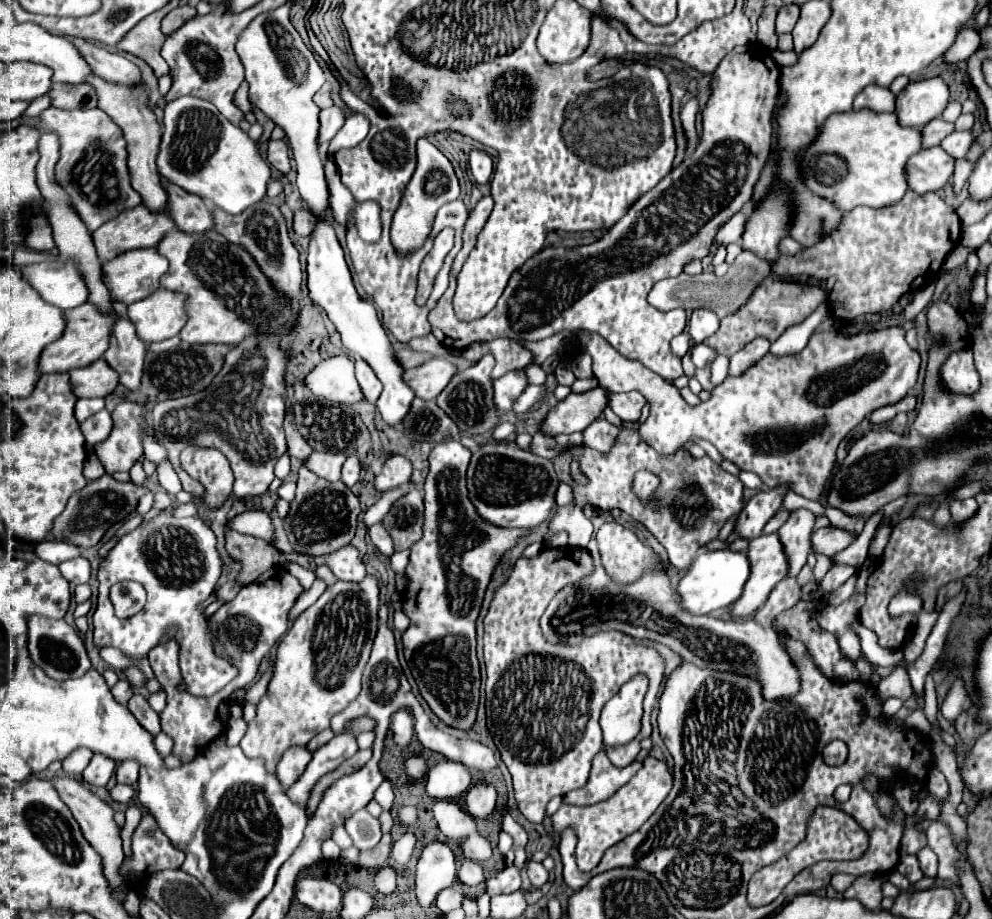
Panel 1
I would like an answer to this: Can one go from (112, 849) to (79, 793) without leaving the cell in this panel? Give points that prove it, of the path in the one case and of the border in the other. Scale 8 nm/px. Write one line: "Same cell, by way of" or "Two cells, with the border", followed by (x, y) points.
Same cell, by way of (92, 805)

